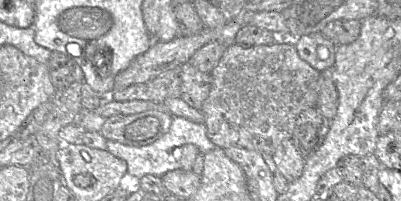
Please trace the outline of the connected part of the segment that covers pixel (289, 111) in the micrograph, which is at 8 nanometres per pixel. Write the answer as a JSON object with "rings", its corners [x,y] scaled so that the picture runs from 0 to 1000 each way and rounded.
{"rings":[[[693,194],[671,224],[606,229],[569,214],[541,328],[524,363],[529,428],[501,557],[519,687],[539,731],[561,741],[579,726],[678,771],[711,692],[726,692],[746,567],[788,532],[800,358],[753,299],[726,194]]]}

